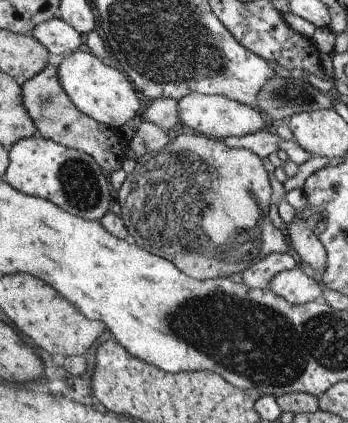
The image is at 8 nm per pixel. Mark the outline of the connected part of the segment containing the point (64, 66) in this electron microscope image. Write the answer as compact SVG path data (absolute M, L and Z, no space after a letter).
M82 47L71 54L65 55L64 60L57 67L59 82L64 88L68 97L78 110L82 111L88 117L95 119L97 122L103 123L111 128L118 128L125 123L130 123L133 117L140 113L140 96L136 95L133 83L122 74L119 70L106 65L104 61L100 61L97 56L85 47Z

